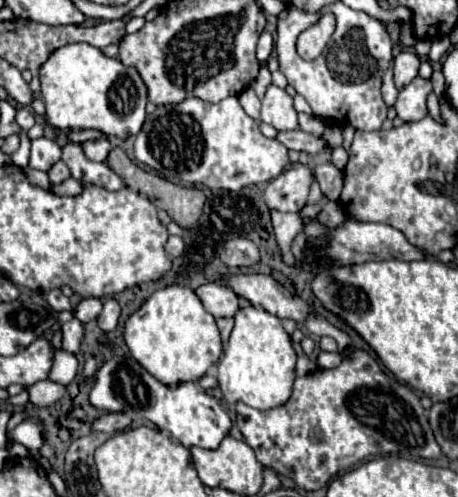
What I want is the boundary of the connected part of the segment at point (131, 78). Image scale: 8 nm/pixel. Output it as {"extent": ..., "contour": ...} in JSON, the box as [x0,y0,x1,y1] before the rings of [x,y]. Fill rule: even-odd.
{"extent":[40,42,146,138],"contour":[[[78,42],[78,44],[66,44],[62,48],[56,48],[48,60],[40,66],[40,88],[42,98],[46,104],[44,120],[56,130],[102,130],[108,136],[116,138],[128,138],[136,136],[144,124],[146,118],[146,86],[140,78],[140,74],[134,68],[124,66],[118,58],[106,58],[98,48]]]}

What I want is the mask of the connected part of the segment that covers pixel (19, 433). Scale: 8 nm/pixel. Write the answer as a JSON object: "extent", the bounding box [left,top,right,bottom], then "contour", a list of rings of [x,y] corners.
{"extent":[10,420,44,458],"contour":[[[24,420],[24,422],[20,422],[20,424],[10,432],[10,440],[24,444],[24,446],[32,452],[34,458],[40,458],[38,450],[40,450],[40,446],[44,444],[44,436],[42,436],[42,426],[40,426],[40,422],[36,422],[36,420]]]}

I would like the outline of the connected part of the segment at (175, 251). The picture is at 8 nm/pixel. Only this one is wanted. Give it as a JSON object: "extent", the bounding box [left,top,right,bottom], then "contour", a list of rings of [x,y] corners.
{"extent":[164,236,184,256],"contour":[[[170,236],[164,248],[166,248],[168,256],[180,256],[184,252],[184,242],[180,236]]]}

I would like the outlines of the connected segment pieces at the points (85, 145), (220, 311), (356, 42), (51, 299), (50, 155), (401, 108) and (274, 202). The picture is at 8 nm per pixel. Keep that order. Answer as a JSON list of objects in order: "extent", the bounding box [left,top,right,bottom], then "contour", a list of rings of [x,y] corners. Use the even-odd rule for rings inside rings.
[{"extent":[80,140,112,162],"contour":[[[88,140],[88,142],[82,142],[80,146],[84,154],[94,162],[106,162],[108,152],[112,150],[112,144],[108,140]]]},{"extent":[196,282,238,316],"contour":[[[208,282],[196,288],[196,296],[204,304],[204,308],[214,316],[234,316],[238,312],[238,296],[232,292],[232,288],[218,284],[218,282]]]},{"extent":[276,2,392,130],"contour":[[[342,2],[330,4],[316,14],[302,12],[298,8],[288,8],[288,18],[278,22],[276,54],[280,62],[280,72],[286,76],[288,84],[294,86],[298,94],[306,98],[312,112],[326,122],[350,124],[356,130],[380,130],[386,120],[386,104],[380,94],[382,76],[392,62],[392,42],[386,26],[364,12],[352,10]],[[332,12],[336,18],[336,30],[330,36],[322,56],[318,60],[306,62],[296,52],[296,38],[310,24],[320,20],[320,14]]]},{"extent":[46,288,72,310],"contour":[[[54,288],[46,293],[46,300],[53,310],[72,310],[70,300],[62,294],[60,288]]]},{"extent":[30,138,62,172],"contour":[[[38,138],[32,142],[32,152],[30,152],[30,168],[36,168],[36,170],[44,170],[48,172],[62,156],[62,148],[48,140],[48,138]]]},{"extent":[396,78,432,120],"contour":[[[414,78],[406,88],[400,90],[396,100],[396,112],[402,120],[422,120],[428,114],[426,98],[432,92],[432,82],[424,78]]]},{"extent":[264,164,310,212],"contour":[[[294,164],[290,170],[284,170],[282,176],[268,182],[264,190],[264,200],[270,210],[300,212],[302,204],[306,204],[310,184],[310,168],[306,164]]]}]

